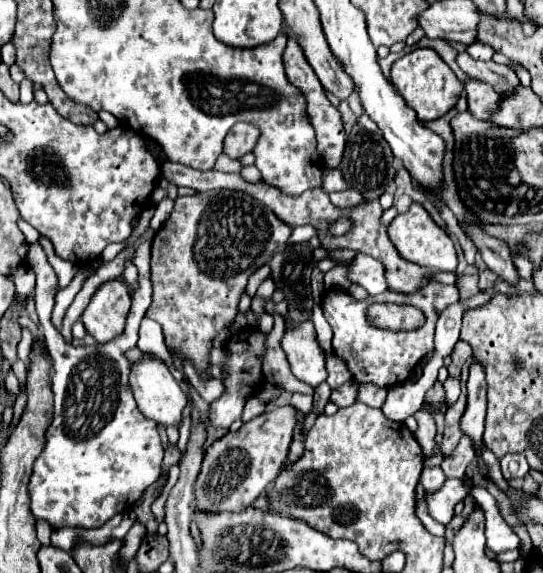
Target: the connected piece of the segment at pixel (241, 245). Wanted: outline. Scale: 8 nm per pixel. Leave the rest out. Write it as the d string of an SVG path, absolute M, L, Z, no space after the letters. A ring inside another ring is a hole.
M233 190L177 198L169 220L155 232L151 246L153 302L145 316L161 324L167 348L193 364L201 380L209 380L207 368L213 340L233 322L249 276L289 236L291 226L279 220L271 208L249 194Z

